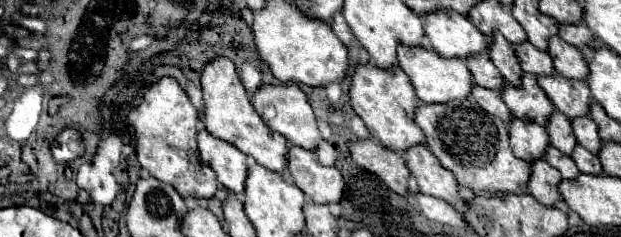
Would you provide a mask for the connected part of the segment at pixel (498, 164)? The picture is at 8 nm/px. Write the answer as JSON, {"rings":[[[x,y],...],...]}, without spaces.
{"rings":[[[454,99],[450,103],[420,103],[414,123],[426,133],[426,147],[452,171],[456,181],[474,191],[524,193],[528,181],[528,163],[514,157],[508,145],[506,123],[486,113],[474,99]]]}

